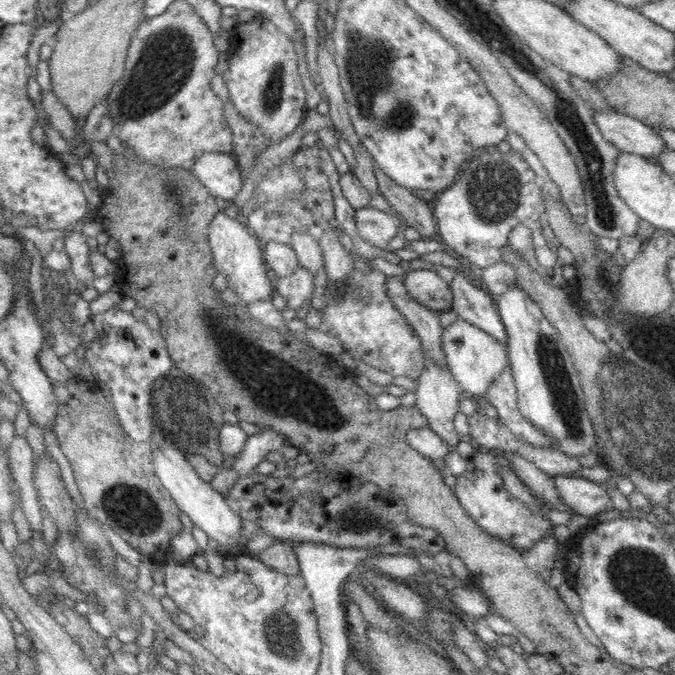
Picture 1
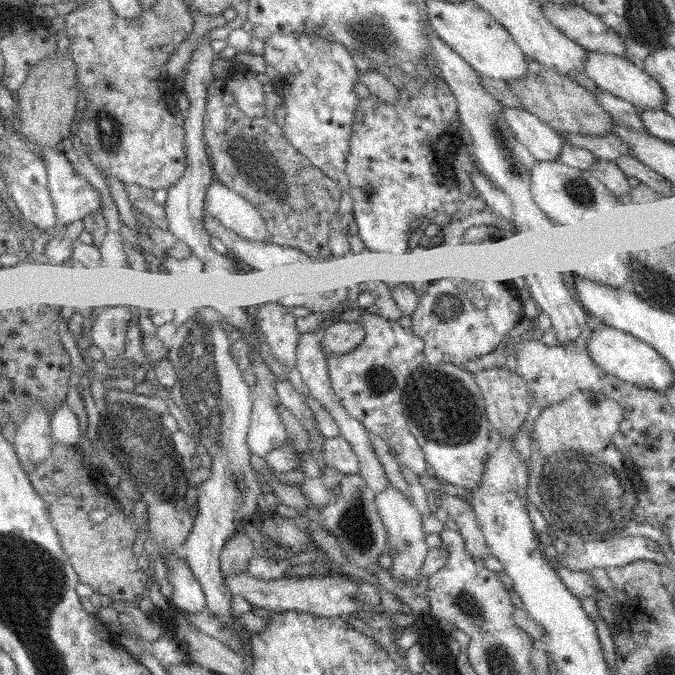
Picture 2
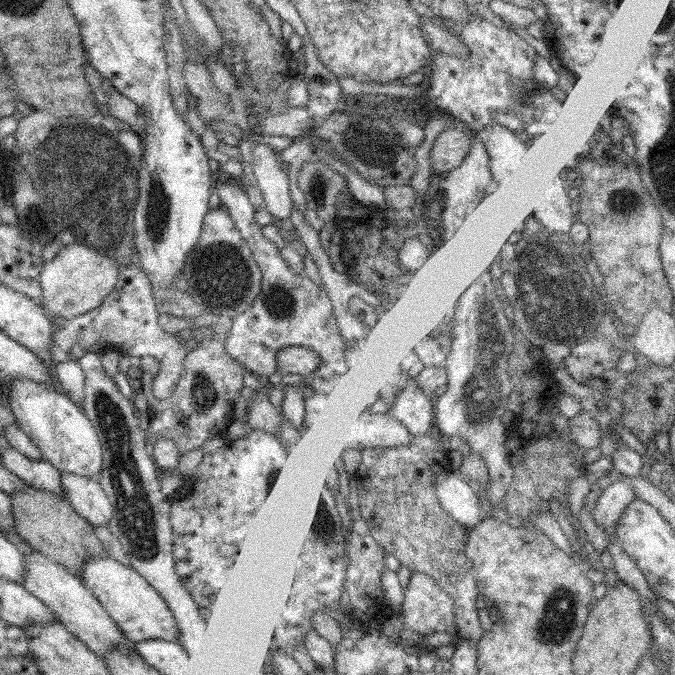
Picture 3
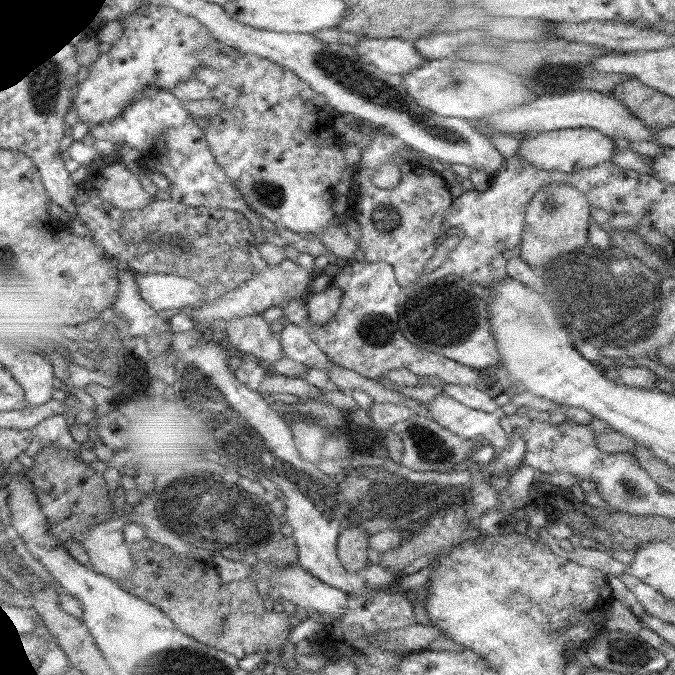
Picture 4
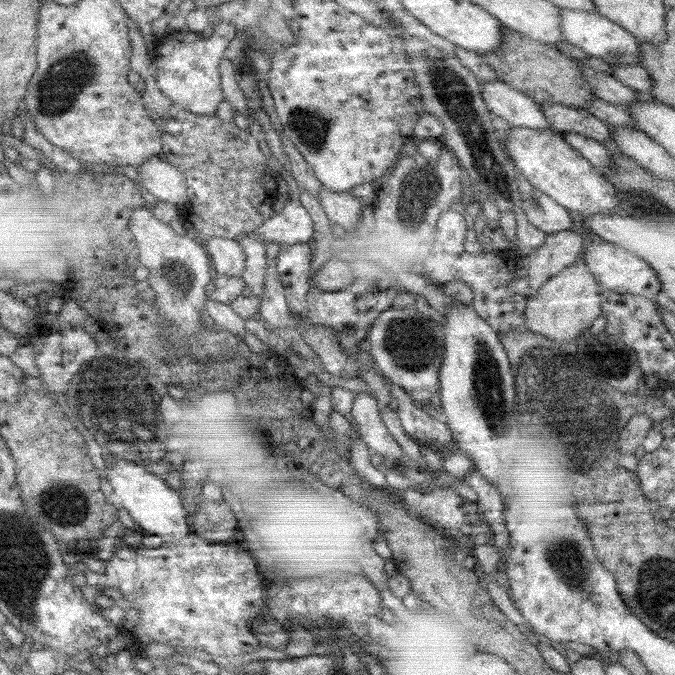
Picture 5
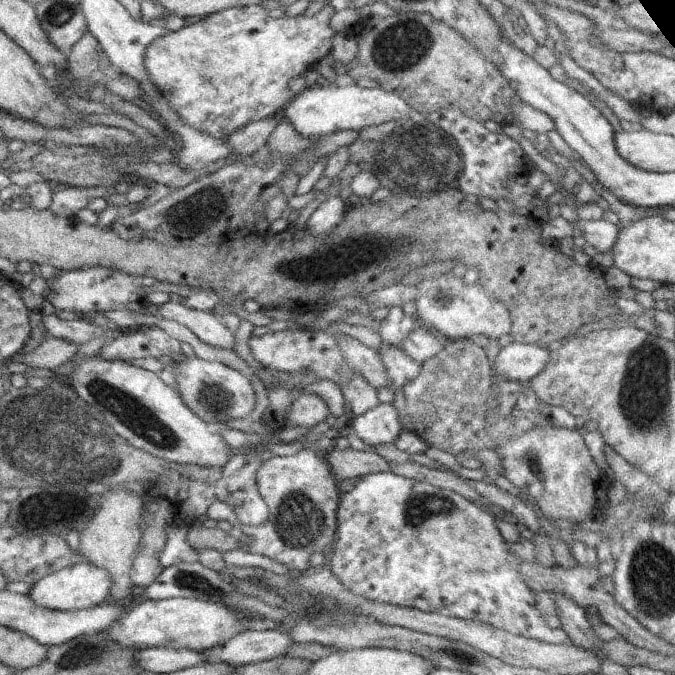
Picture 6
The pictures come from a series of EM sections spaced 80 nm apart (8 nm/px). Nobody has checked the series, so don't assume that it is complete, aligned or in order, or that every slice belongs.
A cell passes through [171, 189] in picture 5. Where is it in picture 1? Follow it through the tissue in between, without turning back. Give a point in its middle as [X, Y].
[219, 173]

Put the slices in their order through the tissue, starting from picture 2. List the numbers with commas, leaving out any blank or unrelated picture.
2, 4, 3, 5, 6, 1

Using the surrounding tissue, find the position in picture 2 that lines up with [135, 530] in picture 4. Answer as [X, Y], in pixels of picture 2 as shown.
[68, 422]

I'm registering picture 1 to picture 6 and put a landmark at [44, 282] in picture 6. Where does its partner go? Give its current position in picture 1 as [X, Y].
[544, 554]

